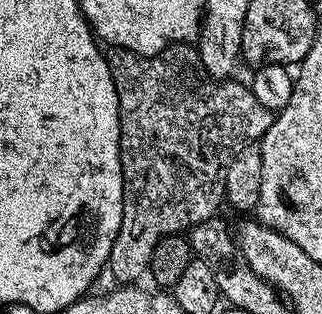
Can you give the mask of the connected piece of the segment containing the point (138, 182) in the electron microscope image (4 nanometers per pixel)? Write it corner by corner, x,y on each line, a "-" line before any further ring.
113,47
105,50
120,103
121,221
108,262
108,273
118,283
137,282
137,277
144,277
149,272
152,252
161,237
181,234
188,226
217,216
216,211
225,202
224,168
229,157
247,143
261,140
274,122
273,110
264,107
247,84
242,85
235,79
205,80
193,50
191,53
186,48
171,47
155,57
142,57

